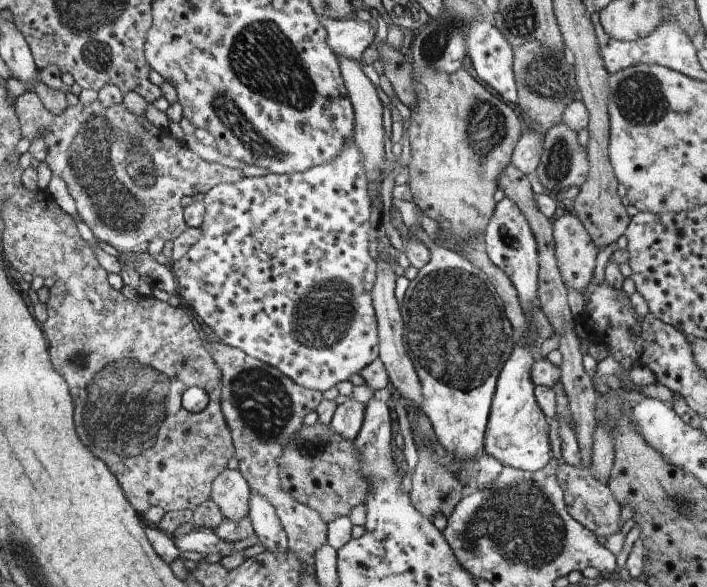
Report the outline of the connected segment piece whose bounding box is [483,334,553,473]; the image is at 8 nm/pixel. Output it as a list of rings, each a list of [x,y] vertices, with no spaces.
[[[533,334],[526,336],[521,345],[512,352],[512,358],[499,376],[483,448],[487,455],[496,458],[504,467],[533,473],[542,471],[553,459],[548,438],[548,422],[539,401],[534,398],[533,380],[530,380],[530,368],[534,366],[531,346],[535,342]]]

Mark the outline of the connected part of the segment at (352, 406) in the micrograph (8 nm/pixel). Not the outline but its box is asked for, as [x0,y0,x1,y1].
[331,398,367,440]

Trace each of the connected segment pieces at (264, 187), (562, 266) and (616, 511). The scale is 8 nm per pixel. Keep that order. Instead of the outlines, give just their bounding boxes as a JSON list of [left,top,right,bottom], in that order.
[[172,140,379,392],[553,212,597,295],[555,463,623,539]]

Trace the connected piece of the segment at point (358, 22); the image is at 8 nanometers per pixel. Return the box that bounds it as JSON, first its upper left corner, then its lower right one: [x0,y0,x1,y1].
[318,17,377,60]

